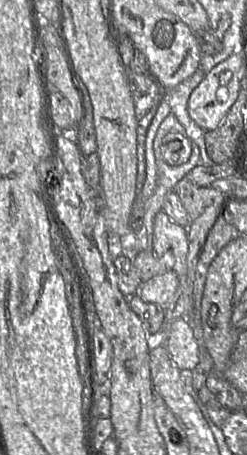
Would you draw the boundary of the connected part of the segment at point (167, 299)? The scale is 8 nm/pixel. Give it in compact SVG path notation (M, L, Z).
M168 271L142 282L137 295L144 302L166 306L173 302L179 286L178 274L175 271Z

